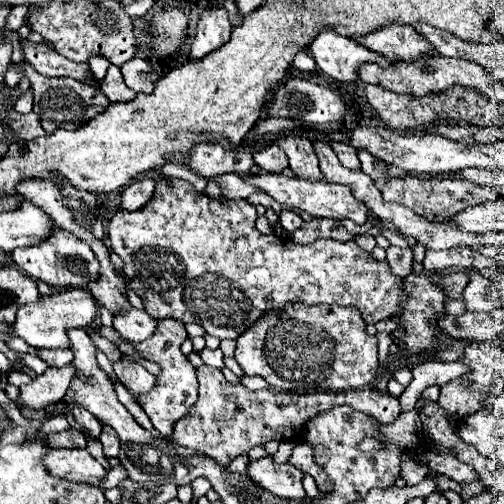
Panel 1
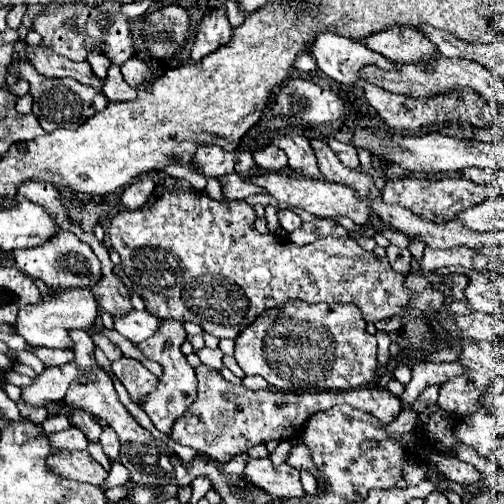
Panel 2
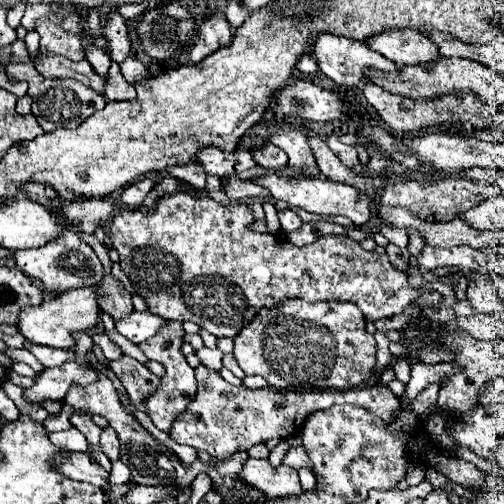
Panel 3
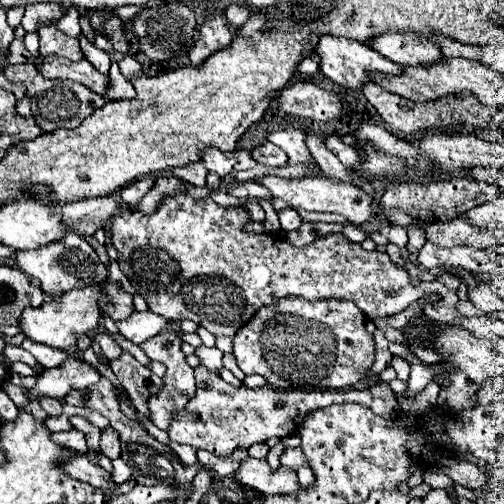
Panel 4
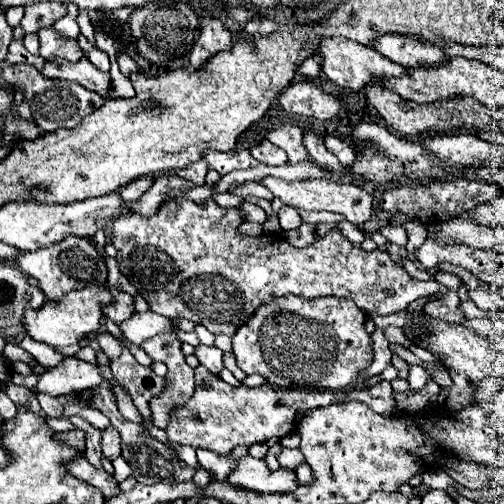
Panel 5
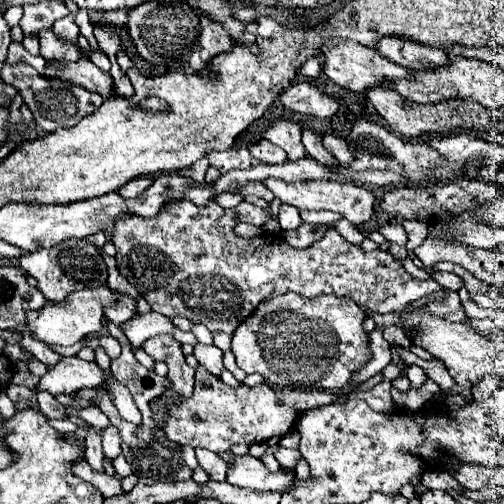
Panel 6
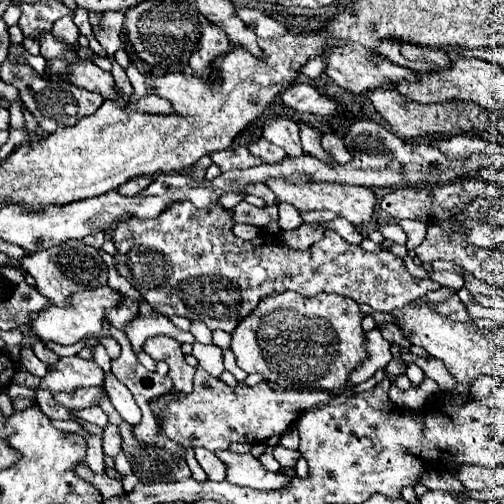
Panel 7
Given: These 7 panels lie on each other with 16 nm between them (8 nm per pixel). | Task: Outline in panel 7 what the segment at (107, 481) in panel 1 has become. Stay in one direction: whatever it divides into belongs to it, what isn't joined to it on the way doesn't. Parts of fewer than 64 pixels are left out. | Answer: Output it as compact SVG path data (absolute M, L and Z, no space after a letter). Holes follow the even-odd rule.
M121 451L116 456L114 461L115 461L115 469L120 475L127 476L132 473L132 466L123 451Z

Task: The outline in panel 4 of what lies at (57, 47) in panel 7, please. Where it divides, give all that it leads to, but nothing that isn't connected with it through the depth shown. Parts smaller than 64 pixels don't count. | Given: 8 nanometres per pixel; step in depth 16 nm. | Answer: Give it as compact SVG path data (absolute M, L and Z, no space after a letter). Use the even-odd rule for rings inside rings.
M54 22L50 26L38 28L40 34L40 56L62 56L72 62L78 62L84 54L78 44L78 38L70 38L56 30Z

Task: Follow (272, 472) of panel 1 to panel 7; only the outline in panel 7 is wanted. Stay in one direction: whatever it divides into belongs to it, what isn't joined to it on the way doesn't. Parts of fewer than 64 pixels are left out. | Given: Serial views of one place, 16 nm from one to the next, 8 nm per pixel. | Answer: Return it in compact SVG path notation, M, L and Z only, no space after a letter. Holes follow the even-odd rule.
M230 450L224 452L214 452L218 460L226 464L226 480L238 486L250 486L258 490L280 490L284 488L290 478L276 472L264 470L258 460L248 452L248 454L236 454Z

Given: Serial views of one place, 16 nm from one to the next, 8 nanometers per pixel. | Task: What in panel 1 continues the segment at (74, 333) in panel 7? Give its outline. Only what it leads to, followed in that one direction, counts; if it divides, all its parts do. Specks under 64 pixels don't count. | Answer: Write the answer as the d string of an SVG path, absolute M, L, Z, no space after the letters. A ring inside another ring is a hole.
M74 288L52 296L42 296L36 304L26 304L18 310L16 322L8 324L12 336L22 336L36 348L70 348L68 330L88 328L96 318L96 300L88 288Z

